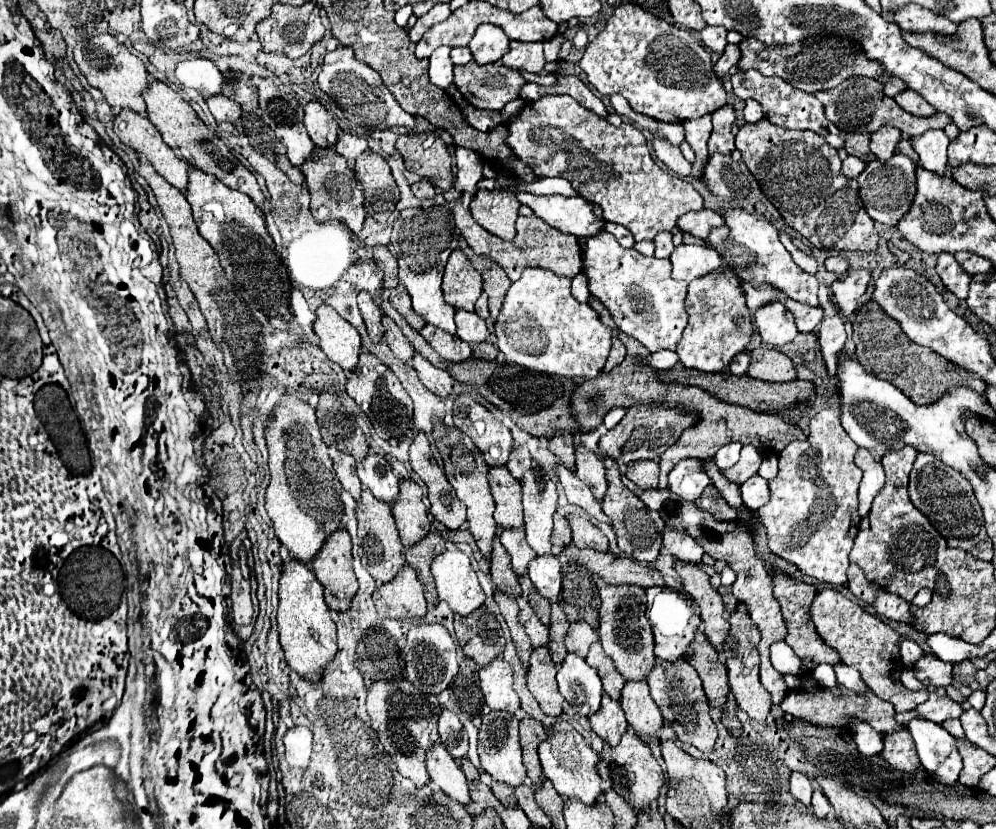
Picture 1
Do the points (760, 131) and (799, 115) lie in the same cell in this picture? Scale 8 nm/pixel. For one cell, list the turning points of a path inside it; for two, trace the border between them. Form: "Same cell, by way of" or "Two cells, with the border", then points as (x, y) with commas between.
Two cells, with the border (764, 117), (775, 126), (780, 126), (781, 128), (813, 131), (820, 134), (836, 151), (841, 152)

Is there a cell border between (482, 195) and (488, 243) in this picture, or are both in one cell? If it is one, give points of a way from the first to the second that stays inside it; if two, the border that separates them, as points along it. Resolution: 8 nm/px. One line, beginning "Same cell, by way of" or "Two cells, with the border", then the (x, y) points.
Two cells, with the border (471, 212), (471, 216), (485, 230), (506, 241), (511, 241), (515, 238), (517, 233), (516, 221), (520, 215)

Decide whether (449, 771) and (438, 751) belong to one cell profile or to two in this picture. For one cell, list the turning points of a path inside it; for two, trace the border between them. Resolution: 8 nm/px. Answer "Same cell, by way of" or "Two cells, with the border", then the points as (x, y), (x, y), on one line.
Same cell, by way of (444, 761)

